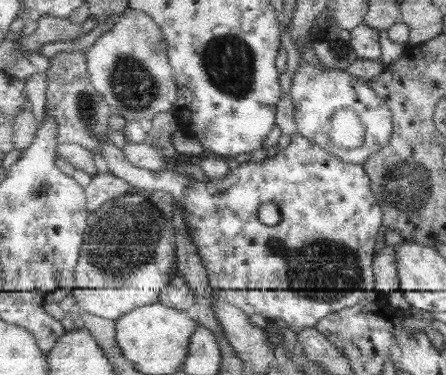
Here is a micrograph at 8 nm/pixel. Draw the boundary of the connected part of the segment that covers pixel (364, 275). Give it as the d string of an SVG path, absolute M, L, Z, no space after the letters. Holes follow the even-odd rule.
M300 133L290 135L290 144L283 150L280 150L273 157L266 157L263 161L242 162L237 168L232 168L226 177L222 179L208 181L189 180L185 174L179 173L177 170L162 169L160 171L150 171L143 167L136 167L136 164L130 163L123 149L116 146L109 138L108 142L100 142L100 150L98 153L102 157L102 164L105 170L110 171L116 177L124 179L134 188L134 192L149 195L155 191L169 191L174 197L176 204L179 203L184 211L187 211L187 228L193 242L196 244L198 253L200 254L203 266L208 272L209 286L215 289L215 293L220 299L231 303L236 307L245 311L250 315L261 315L267 321L275 321L281 325L287 325L298 334L304 328L314 328L315 325L327 315L335 314L344 308L358 306L360 302L377 295L375 286L376 276L373 264L375 263L376 239L380 233L380 227L383 225L385 208L379 203L379 199L375 197L375 192L371 188L371 176L367 174L363 164L348 163L331 152L324 150L315 141L304 137ZM266 203L276 204L281 211L282 219L278 225L266 225L260 221L259 209Z

